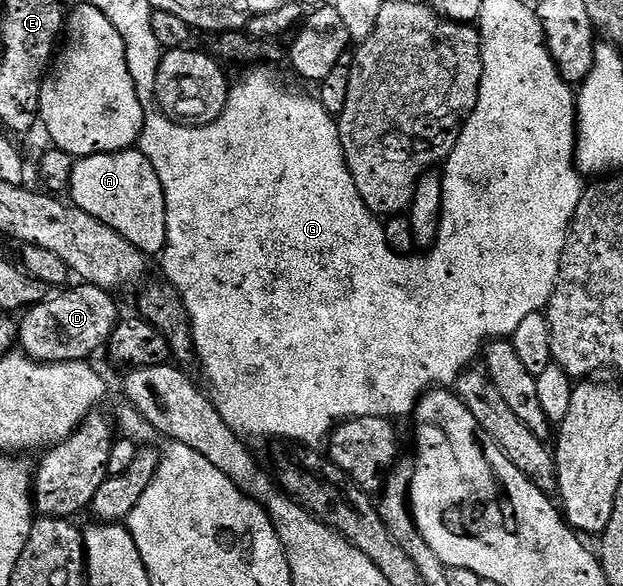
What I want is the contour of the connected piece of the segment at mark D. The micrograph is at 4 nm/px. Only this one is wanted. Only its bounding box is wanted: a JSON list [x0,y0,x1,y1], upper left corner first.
[18,283,121,365]

